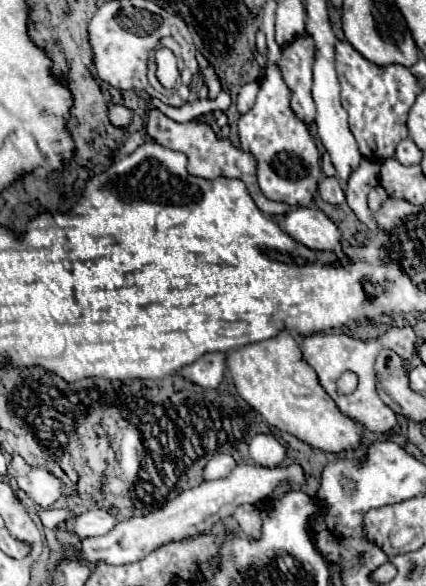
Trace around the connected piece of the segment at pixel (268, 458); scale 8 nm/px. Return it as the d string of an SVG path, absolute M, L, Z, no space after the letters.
M256 435L250 443L250 457L264 467L276 467L286 459L286 447L274 435Z

